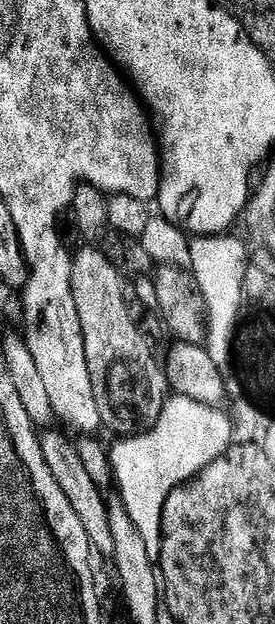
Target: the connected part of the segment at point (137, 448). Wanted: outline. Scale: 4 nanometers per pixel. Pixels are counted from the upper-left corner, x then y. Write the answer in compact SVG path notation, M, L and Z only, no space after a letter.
M173 394L165 403L162 413L149 431L140 435L129 435L111 444L110 458L114 487L118 497L130 513L130 521L138 528L146 544L146 553L153 561L160 558L162 545L162 509L166 497L178 485L192 479L216 456L226 453L233 446L232 420L227 410L199 403L190 397Z

